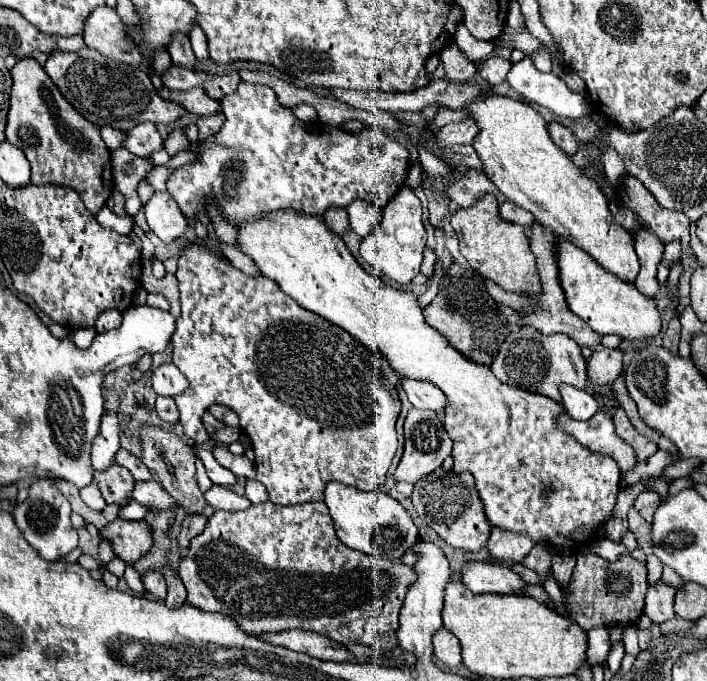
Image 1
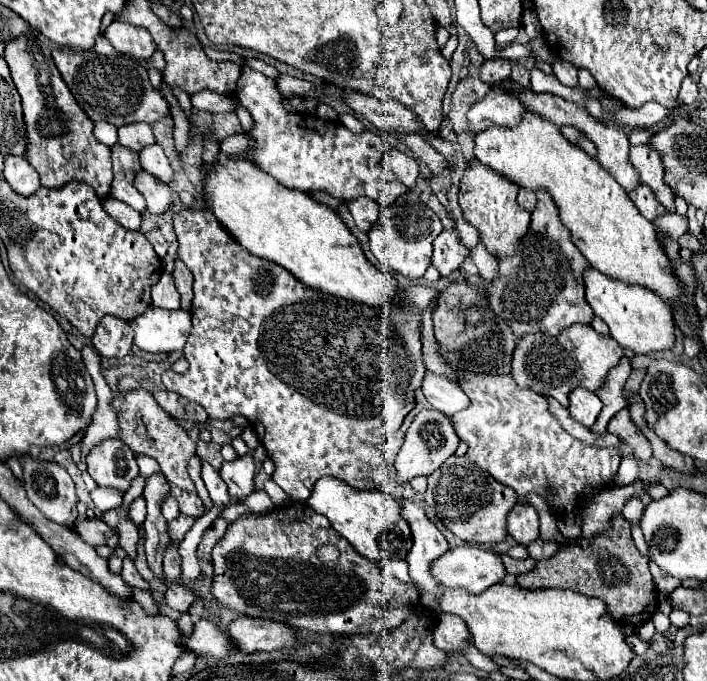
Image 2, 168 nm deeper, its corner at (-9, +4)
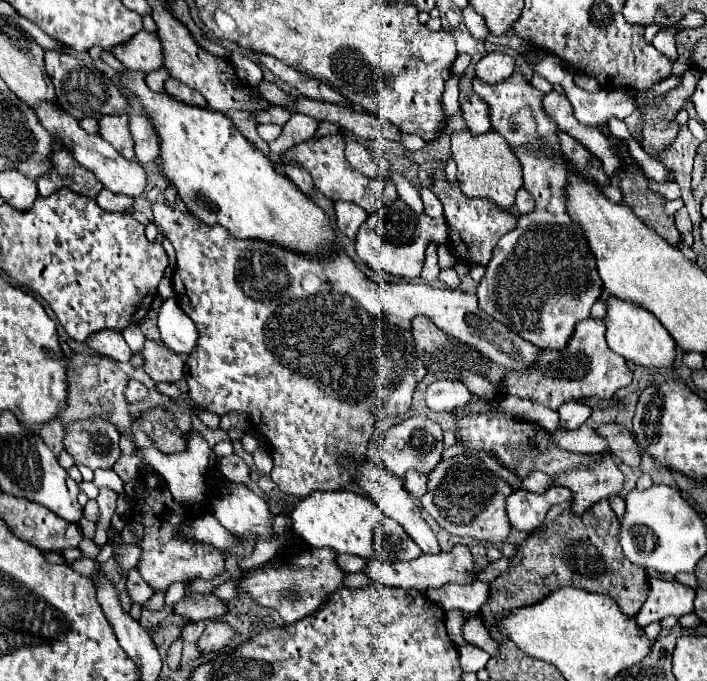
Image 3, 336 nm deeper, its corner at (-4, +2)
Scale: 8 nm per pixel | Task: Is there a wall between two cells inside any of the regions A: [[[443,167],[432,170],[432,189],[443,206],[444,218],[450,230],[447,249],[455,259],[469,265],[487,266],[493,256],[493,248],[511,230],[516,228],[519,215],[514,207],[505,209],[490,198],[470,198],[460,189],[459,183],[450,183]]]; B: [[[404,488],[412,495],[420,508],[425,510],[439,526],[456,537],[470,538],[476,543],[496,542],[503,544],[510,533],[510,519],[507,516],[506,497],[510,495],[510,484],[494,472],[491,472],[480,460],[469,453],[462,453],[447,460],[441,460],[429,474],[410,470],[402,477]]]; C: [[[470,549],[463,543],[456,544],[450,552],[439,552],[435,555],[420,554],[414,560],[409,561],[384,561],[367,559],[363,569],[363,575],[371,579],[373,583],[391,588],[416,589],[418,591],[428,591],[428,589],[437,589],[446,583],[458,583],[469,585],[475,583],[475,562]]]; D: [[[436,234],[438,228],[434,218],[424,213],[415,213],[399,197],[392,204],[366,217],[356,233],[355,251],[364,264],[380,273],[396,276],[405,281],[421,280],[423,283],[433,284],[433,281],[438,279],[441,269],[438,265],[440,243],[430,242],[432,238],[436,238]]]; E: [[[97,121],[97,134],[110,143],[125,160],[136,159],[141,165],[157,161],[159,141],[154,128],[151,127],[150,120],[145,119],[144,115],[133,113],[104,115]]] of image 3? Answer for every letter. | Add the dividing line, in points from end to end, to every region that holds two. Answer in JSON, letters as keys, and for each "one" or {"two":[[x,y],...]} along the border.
{"A":"one","B":{"two":[[427,475],[427,489],[416,500]]},"C":"one","D":{"two":[[429,241],[425,245],[424,260],[418,276],[419,279]]},"E":{"two":[[128,114],[128,130],[129,136],[133,141],[135,158]]}}

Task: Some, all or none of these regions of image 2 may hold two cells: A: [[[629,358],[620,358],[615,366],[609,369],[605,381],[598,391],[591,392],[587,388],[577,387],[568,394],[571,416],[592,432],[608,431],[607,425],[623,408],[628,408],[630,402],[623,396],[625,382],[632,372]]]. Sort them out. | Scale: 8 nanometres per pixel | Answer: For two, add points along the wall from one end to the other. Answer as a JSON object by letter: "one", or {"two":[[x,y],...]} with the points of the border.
{"A":{"two":[[596,392],[601,402],[601,409],[594,423],[589,426]]}}

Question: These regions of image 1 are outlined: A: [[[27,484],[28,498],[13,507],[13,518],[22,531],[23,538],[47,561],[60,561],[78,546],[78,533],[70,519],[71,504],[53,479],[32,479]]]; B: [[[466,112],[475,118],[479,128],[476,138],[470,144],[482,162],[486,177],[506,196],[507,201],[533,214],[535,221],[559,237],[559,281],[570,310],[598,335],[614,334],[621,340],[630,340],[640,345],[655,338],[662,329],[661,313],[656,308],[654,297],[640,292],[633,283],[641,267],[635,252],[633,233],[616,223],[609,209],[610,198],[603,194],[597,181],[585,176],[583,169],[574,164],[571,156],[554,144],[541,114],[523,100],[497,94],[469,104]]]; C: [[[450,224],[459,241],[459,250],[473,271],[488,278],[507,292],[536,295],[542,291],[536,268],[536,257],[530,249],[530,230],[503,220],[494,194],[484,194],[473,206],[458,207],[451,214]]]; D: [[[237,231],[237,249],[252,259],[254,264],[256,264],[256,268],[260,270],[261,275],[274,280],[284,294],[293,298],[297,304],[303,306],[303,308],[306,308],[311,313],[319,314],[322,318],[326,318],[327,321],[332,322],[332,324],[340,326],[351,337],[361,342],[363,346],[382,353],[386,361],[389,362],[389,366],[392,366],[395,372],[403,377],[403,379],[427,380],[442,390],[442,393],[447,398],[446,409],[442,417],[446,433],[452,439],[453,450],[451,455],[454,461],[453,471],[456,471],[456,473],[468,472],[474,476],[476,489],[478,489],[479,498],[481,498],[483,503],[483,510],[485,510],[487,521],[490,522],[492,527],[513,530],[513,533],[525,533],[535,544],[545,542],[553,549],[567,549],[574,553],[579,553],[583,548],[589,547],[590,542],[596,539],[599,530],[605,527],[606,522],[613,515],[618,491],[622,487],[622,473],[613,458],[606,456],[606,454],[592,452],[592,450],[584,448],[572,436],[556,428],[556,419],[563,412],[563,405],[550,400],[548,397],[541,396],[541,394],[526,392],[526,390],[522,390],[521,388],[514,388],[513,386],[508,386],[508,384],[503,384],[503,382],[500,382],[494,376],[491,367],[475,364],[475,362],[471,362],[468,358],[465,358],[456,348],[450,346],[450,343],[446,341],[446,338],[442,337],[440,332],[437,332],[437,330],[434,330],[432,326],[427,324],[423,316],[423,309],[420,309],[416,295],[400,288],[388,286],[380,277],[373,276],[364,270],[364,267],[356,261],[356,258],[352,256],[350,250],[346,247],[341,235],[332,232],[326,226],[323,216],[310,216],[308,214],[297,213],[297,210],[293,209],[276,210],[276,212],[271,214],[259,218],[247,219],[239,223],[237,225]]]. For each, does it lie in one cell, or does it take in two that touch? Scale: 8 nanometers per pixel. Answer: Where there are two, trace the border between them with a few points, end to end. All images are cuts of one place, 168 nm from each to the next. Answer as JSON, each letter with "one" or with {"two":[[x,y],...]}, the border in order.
{"A":"one","B":{"two":[[559,237],[583,249],[606,270],[632,283]]},"C":"one","D":"one"}

